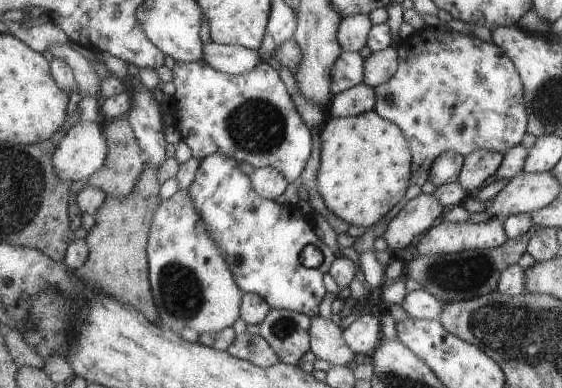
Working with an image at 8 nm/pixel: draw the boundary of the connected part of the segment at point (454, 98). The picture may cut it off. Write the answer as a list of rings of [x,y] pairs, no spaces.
[[[425,25],[423,28],[416,28],[414,32],[407,38],[401,40],[397,44],[399,60],[399,69],[397,73],[383,86],[376,89],[376,106],[375,111],[383,116],[383,119],[396,123],[405,134],[407,141],[412,149],[412,184],[423,185],[428,181],[430,174],[430,167],[434,164],[435,159],[445,152],[457,152],[465,157],[469,156],[479,148],[488,150],[495,150],[506,154],[511,148],[519,145],[528,132],[528,109],[525,105],[524,97],[524,83],[515,65],[515,62],[507,55],[504,49],[501,49],[494,41],[487,43],[481,39],[476,38],[474,35],[470,36],[469,33],[460,34],[459,32],[448,32],[439,29],[438,27],[430,28]]]

